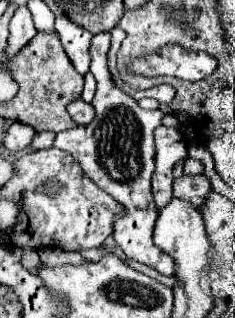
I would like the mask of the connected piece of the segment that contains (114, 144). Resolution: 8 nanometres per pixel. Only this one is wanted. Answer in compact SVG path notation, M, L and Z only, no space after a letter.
M109 32L97 34L91 42L91 72L97 80L97 92L91 102L97 112L95 120L85 128L73 128L57 134L55 146L77 158L83 172L123 206L123 218L113 222L113 238L125 256L155 268L163 276L173 276L173 258L153 244L153 226L157 218L157 208L151 196L151 174L155 170L153 130L161 124L165 114L161 110L139 108L131 96L113 84L107 72L109 44Z

